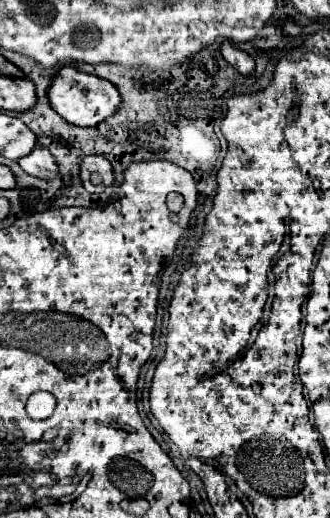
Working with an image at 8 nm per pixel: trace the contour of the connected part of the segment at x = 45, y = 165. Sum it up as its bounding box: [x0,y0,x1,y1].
[19,147,59,179]

